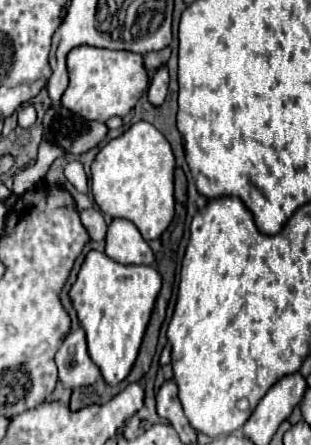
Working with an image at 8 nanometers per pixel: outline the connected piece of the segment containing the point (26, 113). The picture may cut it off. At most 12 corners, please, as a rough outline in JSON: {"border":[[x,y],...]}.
{"border":[[33,104],[19,110],[19,126],[31,128],[37,120]]}

